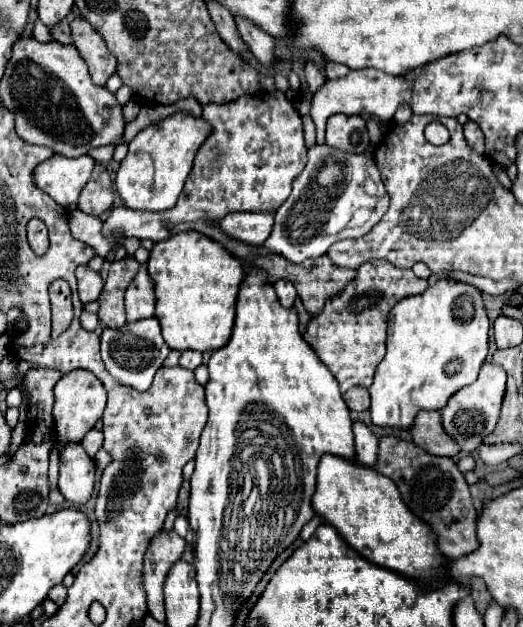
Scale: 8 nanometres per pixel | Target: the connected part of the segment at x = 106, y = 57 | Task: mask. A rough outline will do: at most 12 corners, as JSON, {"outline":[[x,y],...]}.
{"outline":[[81,17],[71,21],[73,45],[95,85],[115,73],[115,55]]}

